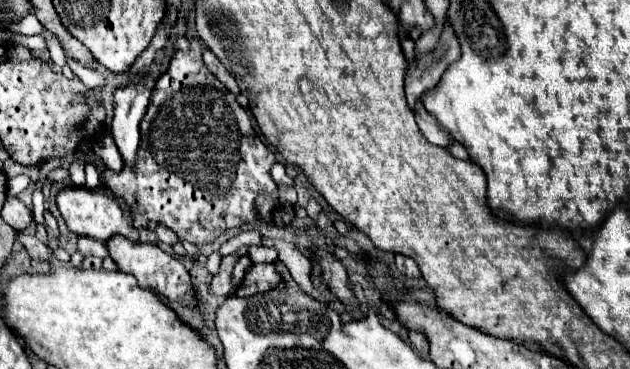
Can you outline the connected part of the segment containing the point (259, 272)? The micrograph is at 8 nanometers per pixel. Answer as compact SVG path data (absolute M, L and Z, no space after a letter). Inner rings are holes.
M252 264L246 270L242 286L238 288L238 296L252 296L256 292L266 292L276 288L276 284L284 284L284 278L278 274L274 264Z

